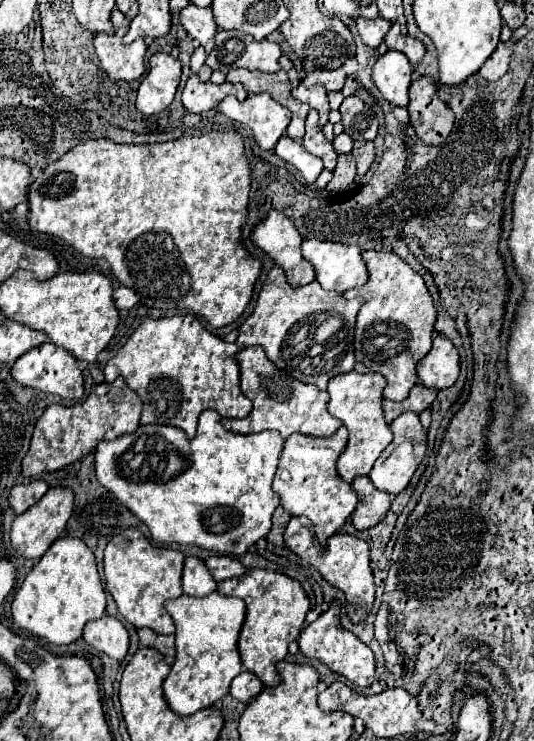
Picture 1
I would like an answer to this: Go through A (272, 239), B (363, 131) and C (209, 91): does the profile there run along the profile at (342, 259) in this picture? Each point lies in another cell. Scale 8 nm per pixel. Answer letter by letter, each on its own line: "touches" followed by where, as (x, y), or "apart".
A: touches (307, 260)
B: apart
C: apart

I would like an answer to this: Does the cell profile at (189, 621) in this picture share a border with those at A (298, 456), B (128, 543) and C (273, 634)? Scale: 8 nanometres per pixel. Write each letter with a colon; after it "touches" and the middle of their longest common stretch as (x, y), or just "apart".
A: apart
B: touches (169, 613)
C: touches (241, 625)

